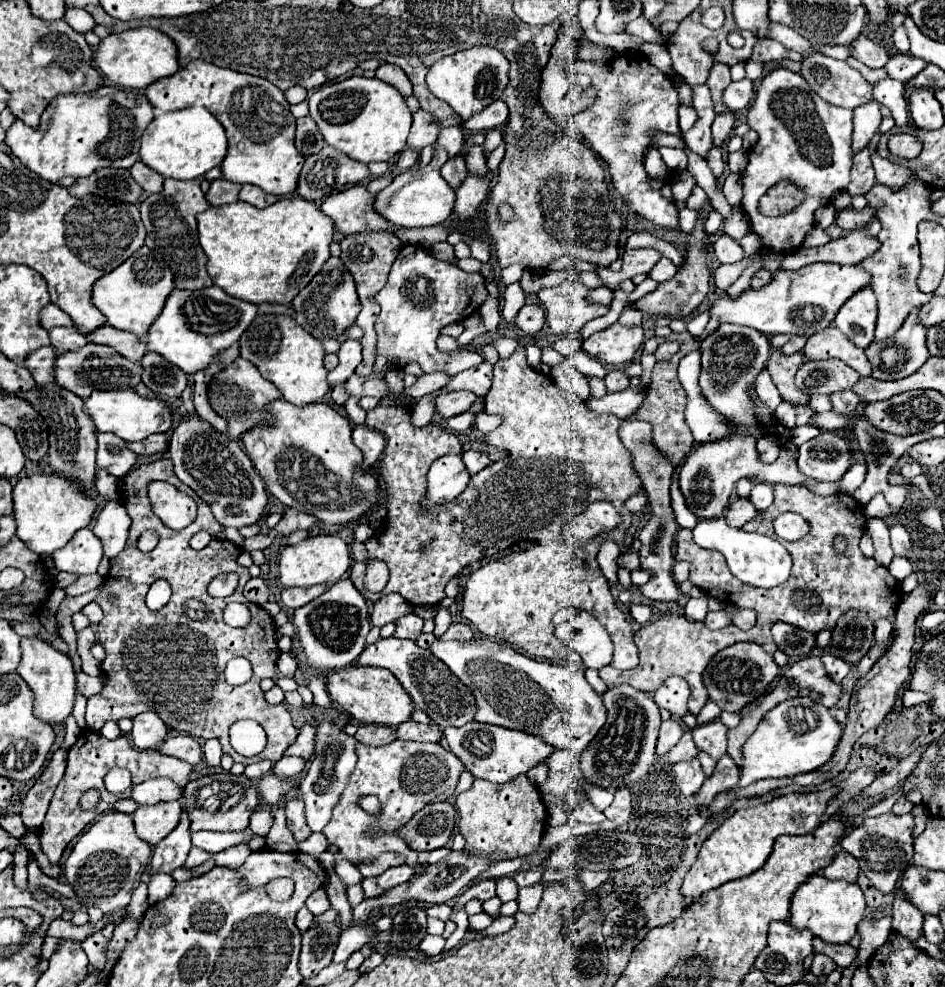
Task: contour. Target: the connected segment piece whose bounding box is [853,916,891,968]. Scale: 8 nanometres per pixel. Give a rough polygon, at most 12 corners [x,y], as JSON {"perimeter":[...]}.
{"perimeter":[[891,916],[863,920],[859,956],[853,968],[867,964],[891,934]]}

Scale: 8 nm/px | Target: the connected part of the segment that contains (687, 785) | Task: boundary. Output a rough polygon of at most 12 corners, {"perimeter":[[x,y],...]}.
{"perimeter":[[699,758],[673,764],[681,794],[693,796],[707,778]]}

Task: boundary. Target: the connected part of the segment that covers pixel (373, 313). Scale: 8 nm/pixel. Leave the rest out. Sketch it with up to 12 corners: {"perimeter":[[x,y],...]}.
{"perimeter":[[393,232],[347,236],[341,260],[355,280],[365,332],[363,362],[375,364],[373,296],[387,284],[403,242]]}

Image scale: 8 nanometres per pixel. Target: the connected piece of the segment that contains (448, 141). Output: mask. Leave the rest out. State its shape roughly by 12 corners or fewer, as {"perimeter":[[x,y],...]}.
{"perimeter":[[462,125],[442,128],[436,144],[449,158],[461,153]]}

